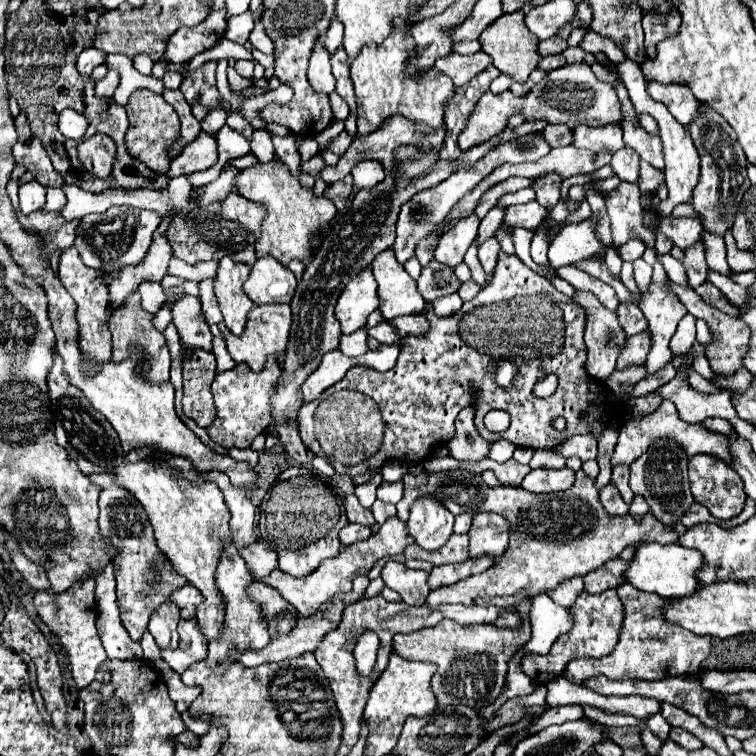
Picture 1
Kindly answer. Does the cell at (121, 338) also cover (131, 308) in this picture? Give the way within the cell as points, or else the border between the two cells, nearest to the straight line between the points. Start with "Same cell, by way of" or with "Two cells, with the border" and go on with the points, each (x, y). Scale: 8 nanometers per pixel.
Same cell, by way of (130, 323)

